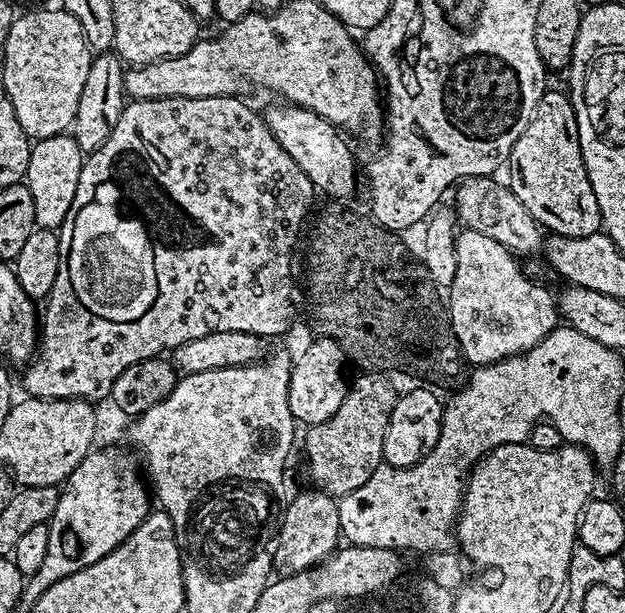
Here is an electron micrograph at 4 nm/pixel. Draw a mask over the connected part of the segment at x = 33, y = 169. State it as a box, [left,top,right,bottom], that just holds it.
[24,134,83,229]

